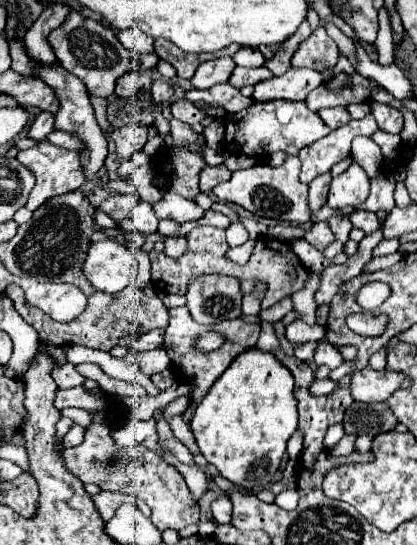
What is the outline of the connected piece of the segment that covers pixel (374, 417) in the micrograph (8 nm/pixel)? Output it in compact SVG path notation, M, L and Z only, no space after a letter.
M354 401L344 413L344 431L348 435L370 435L376 437L380 433L392 431L398 425L390 405L384 403L360 403Z

